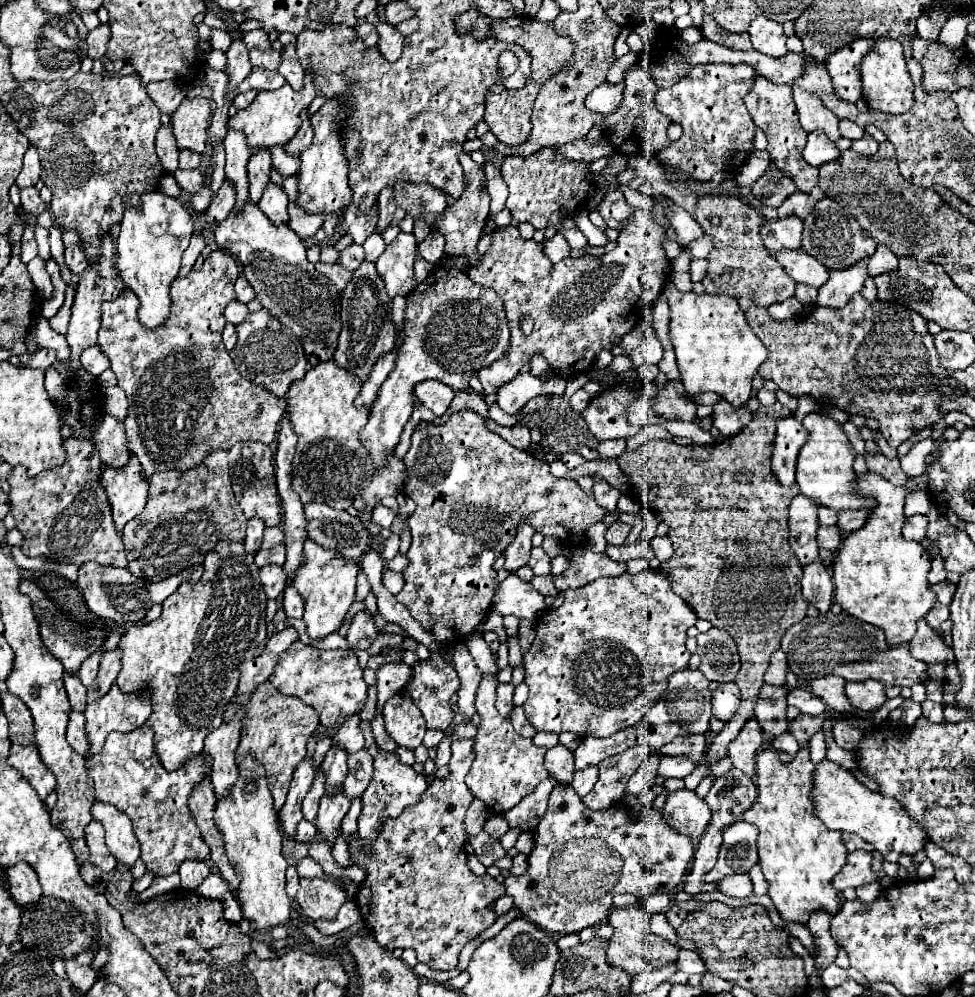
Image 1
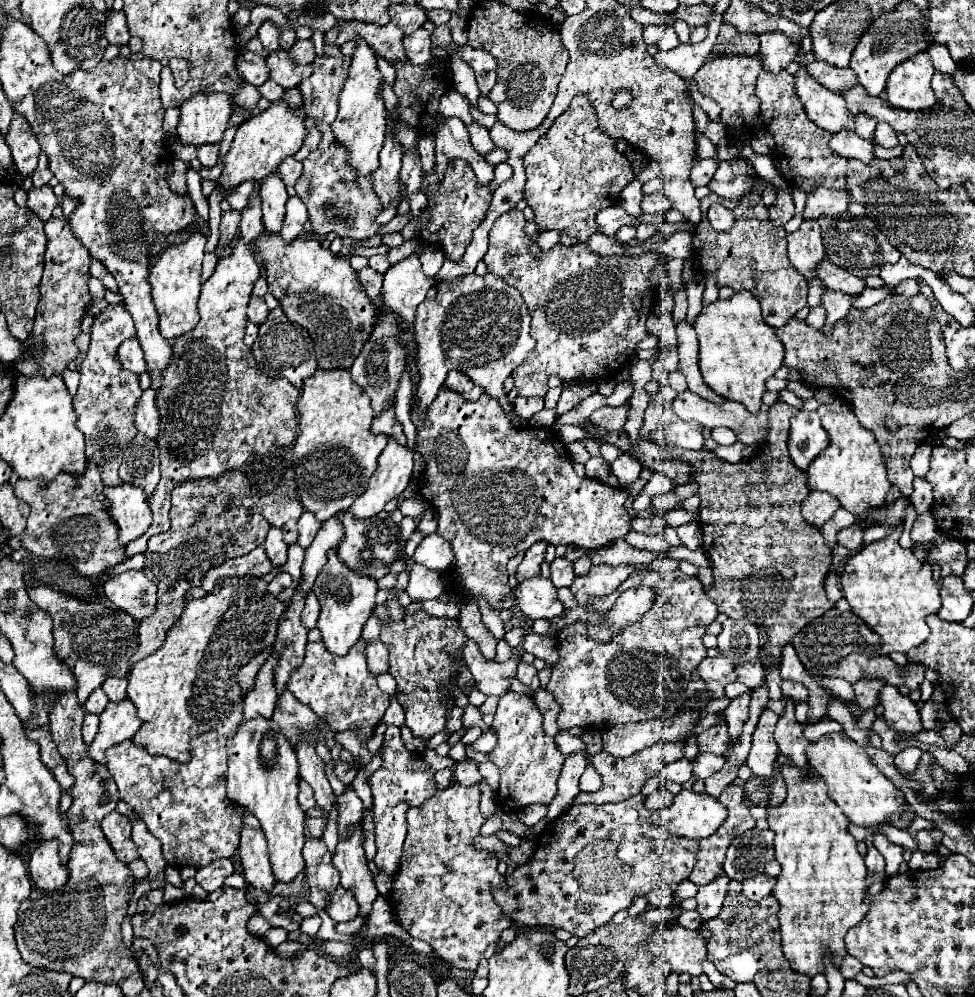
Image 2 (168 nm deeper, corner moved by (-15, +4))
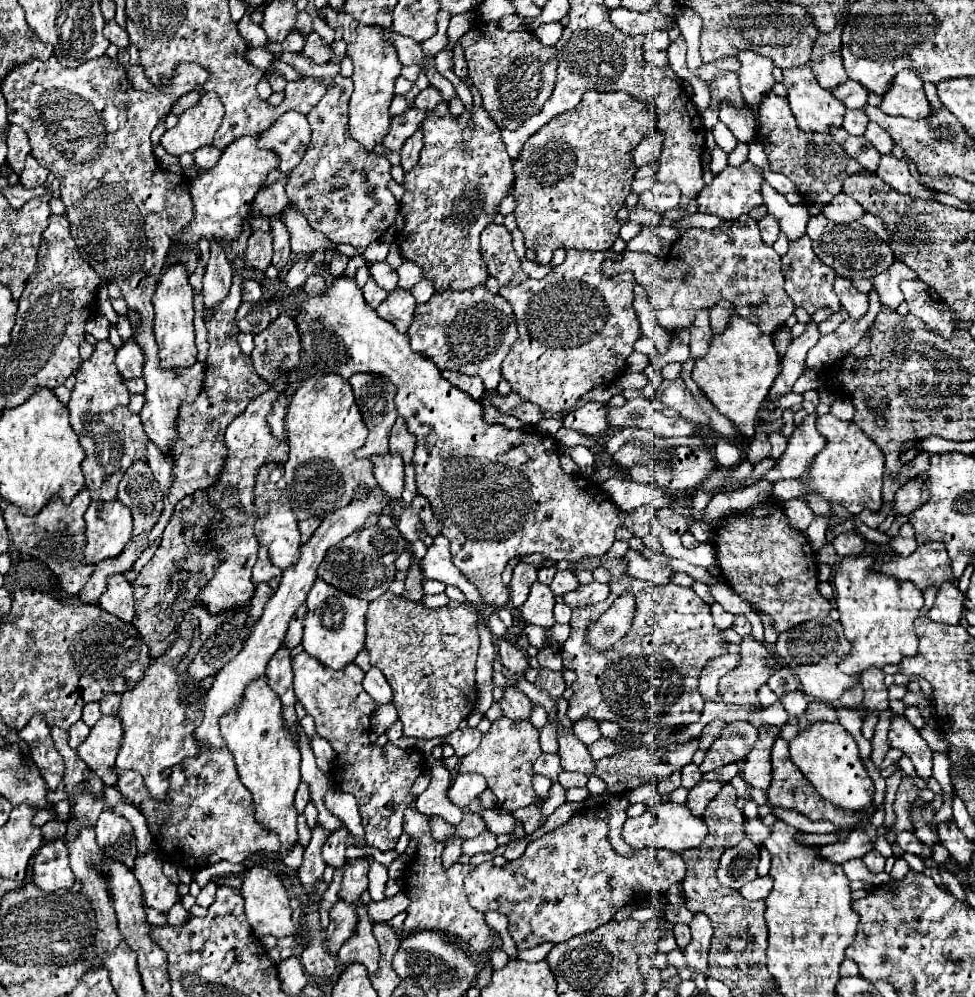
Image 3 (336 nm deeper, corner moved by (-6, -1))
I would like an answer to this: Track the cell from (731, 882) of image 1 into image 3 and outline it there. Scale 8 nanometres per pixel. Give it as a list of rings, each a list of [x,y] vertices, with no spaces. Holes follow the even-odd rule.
[[[766,875],[766,877],[756,877],[748,885],[744,885],[740,893],[748,901],[758,901],[758,899],[766,899],[770,895],[770,889],[772,889],[772,877]]]

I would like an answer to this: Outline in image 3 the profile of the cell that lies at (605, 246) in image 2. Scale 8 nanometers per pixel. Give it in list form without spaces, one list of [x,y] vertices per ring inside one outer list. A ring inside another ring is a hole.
[[[748,215],[736,219],[732,229],[720,235],[712,235],[704,229],[688,229],[672,243],[666,263],[650,253],[624,251],[624,257],[614,261],[614,269],[618,269],[618,273],[632,271],[642,285],[648,281],[652,309],[660,327],[670,333],[688,329],[694,323],[696,311],[712,309],[720,299],[730,301],[738,317],[748,319],[768,335],[784,327],[786,317],[794,313],[794,303],[782,287],[780,255],[760,239],[758,223]]]

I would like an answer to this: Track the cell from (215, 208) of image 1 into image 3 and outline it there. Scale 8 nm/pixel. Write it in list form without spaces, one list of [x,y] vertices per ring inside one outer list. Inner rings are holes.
[[[212,241],[210,245],[212,255],[204,273],[204,319],[210,319],[210,313],[214,313],[214,305],[222,303],[222,297],[226,297],[226,293],[230,293],[230,285],[232,285],[232,265],[228,263],[220,241]]]

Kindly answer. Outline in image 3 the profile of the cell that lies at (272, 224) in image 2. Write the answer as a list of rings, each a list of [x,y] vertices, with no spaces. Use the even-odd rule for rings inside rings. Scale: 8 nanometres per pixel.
[[[256,231],[248,239],[248,247],[244,251],[244,263],[248,269],[256,269],[264,273],[272,261],[272,233]]]

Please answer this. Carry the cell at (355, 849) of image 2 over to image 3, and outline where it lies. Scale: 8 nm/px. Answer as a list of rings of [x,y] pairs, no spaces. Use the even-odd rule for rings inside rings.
[[[358,903],[358,927],[356,927],[356,935],[346,941],[346,945],[340,949],[338,953],[338,959],[344,963],[344,965],[350,965],[354,961],[366,965],[368,973],[374,975],[378,973],[380,965],[380,951],[378,951],[378,941],[374,939],[372,935],[372,921],[366,913],[366,905]]]

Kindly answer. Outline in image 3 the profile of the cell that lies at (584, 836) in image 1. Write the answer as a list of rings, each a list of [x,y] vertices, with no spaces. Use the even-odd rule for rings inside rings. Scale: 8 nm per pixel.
[[[604,805],[582,807],[572,815],[572,819],[552,833],[528,843],[524,855],[516,861],[508,861],[502,867],[490,861],[474,867],[466,877],[466,895],[474,909],[480,913],[500,911],[510,921],[510,935],[518,951],[536,947],[540,943],[562,943],[574,935],[594,931],[596,927],[608,923],[614,913],[626,905],[636,905],[648,895],[662,895],[672,883],[680,883],[686,865],[680,853],[666,849],[642,849],[634,857],[620,857],[608,843],[608,811]]]

